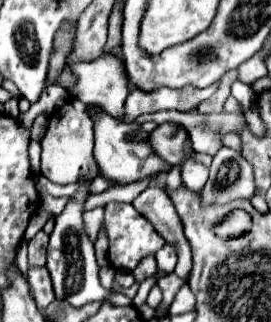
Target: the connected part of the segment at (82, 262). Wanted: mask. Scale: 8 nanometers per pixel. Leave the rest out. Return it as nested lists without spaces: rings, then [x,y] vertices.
[[[92,178],[78,180],[80,188],[70,196],[70,202],[62,210],[62,214],[56,216],[56,224],[50,234],[50,244],[48,244],[46,268],[50,270],[56,298],[68,300],[72,306],[82,306],[92,300],[106,300],[108,296],[116,294],[114,290],[102,288],[102,284],[98,282],[98,264],[96,264],[96,256],[94,256],[94,244],[90,242],[88,234],[84,232],[82,214],[84,214],[84,202],[92,194],[90,184],[92,184]]]

